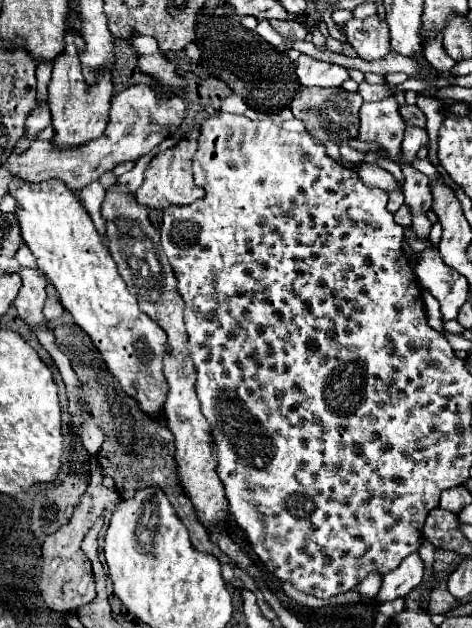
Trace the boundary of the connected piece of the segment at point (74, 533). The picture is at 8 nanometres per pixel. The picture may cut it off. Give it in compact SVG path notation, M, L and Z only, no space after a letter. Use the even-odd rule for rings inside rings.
M102 471L92 473L92 481L88 485L88 491L80 495L78 507L74 509L70 521L60 527L54 535L48 535L44 539L44 565L42 565L42 579L40 579L40 593L44 603L52 611L74 611L86 603L90 603L96 597L96 583L92 573L92 563L82 551L82 541L90 527L102 517L108 501L120 501L118 493L114 489L106 489L102 485Z

